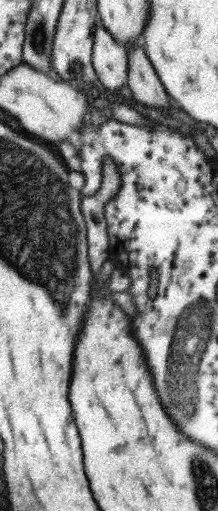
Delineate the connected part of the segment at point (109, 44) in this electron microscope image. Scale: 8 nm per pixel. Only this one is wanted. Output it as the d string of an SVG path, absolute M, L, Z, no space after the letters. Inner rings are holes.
M102 24L96 25L94 32L92 65L106 93L120 95L122 87L128 85L127 48L114 40Z

